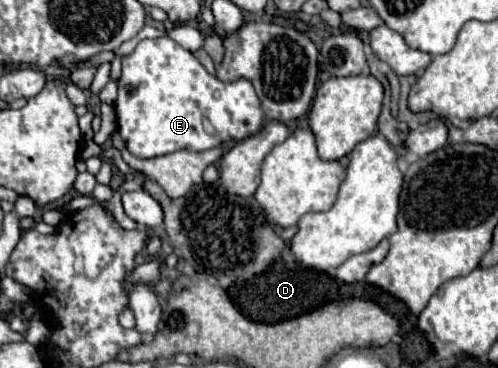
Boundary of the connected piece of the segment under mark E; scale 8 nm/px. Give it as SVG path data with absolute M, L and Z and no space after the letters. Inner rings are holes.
M168 35L144 39L134 53L122 57L122 77L118 79L114 111L118 135L126 143L126 149L140 159L178 149L206 151L222 141L240 141L254 135L264 121L260 101L246 79L236 83L216 79L188 49ZM128 87L134 91L130 93Z

